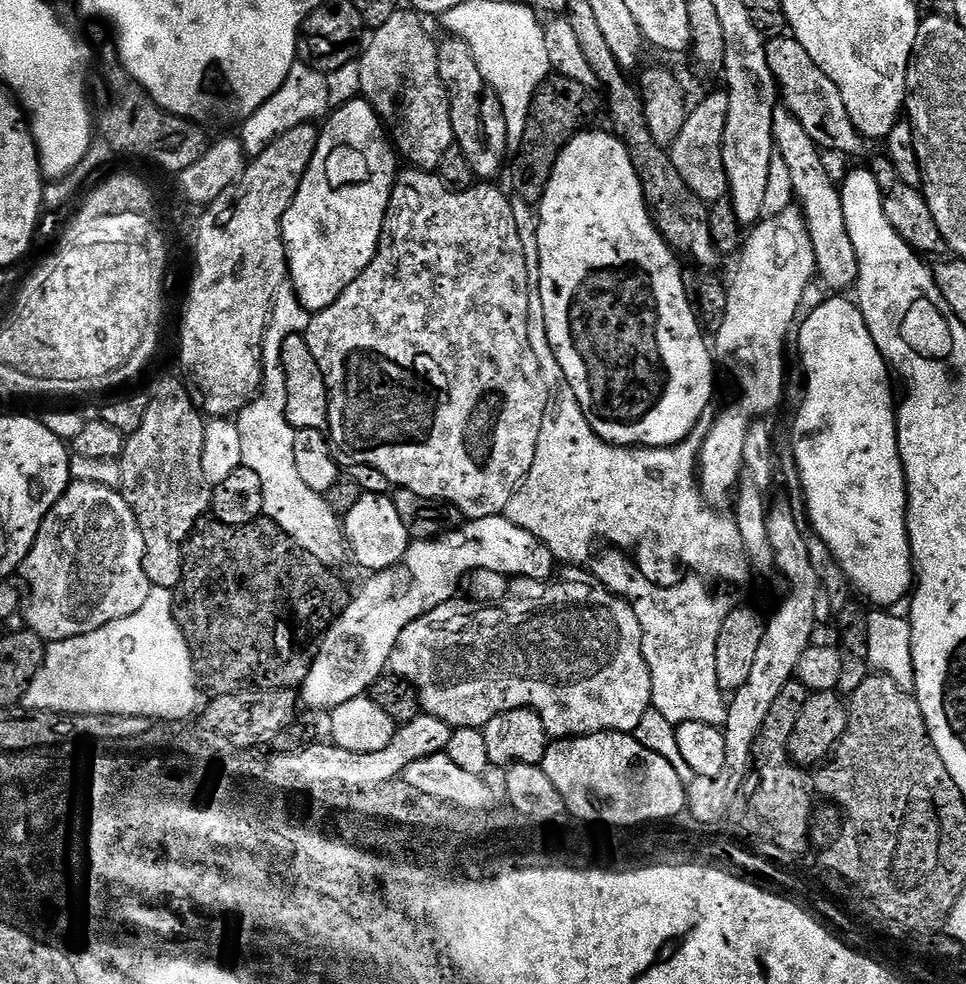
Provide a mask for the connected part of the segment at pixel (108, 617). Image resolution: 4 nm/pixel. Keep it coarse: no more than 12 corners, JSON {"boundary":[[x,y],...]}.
{"boundary":[[69,483],[22,565],[45,642],[142,610],[142,530],[117,489]]}

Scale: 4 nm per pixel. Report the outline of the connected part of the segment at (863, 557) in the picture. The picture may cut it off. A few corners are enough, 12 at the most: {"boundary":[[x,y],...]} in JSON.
{"boundary":[[851,299],[800,328],[810,528],[880,610],[914,588],[888,362]]}

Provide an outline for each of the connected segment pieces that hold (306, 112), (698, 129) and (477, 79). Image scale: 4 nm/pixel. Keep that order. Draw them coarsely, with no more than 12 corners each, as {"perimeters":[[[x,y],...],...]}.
{"perimeters":[[[297,60],[241,123],[255,158],[286,131],[323,119],[328,80]],[[727,91],[689,111],[670,149],[682,182],[711,206],[728,196]],[[438,44],[452,139],[488,182],[509,155],[506,118],[470,46]]]}

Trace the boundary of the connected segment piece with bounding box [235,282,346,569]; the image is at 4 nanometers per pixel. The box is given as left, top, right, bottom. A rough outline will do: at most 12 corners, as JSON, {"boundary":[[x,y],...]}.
{"boundary":[[291,283],[272,300],[264,382],[235,422],[264,516],[335,569],[344,526],[294,466],[282,342],[313,313]]}

